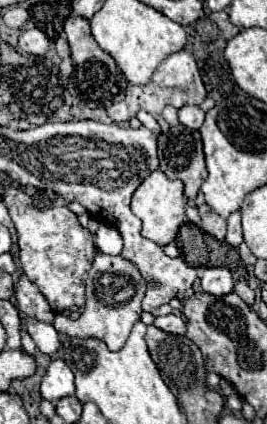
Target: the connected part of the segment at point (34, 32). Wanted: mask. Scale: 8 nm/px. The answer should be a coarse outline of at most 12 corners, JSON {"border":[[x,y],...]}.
{"border":[[39,28],[19,36],[19,48],[41,56],[49,50],[49,38]]}

